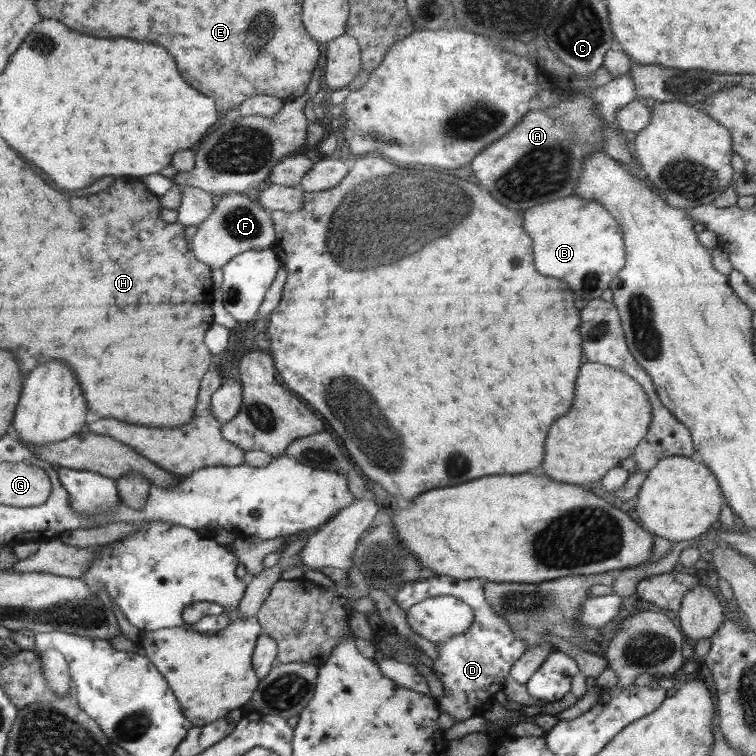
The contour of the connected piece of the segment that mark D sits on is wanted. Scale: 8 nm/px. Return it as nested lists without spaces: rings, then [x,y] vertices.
[[[434,576],[404,583],[392,594],[395,603],[405,614],[411,606],[426,600],[429,596],[455,596],[473,610],[474,618],[467,632],[455,634],[448,640],[434,642],[438,659],[434,661],[432,672],[443,682],[444,686],[443,696],[435,699],[436,708],[440,712],[450,714],[456,722],[480,714],[486,702],[491,700],[497,692],[504,690],[512,665],[527,650],[526,643],[514,634],[505,618],[496,614],[486,602],[483,582],[475,578],[457,579],[451,576]]]

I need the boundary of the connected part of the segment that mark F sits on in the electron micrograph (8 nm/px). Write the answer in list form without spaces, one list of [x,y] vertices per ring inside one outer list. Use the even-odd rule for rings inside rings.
[[[230,193],[216,197],[214,211],[198,226],[196,235],[190,240],[194,257],[212,270],[216,270],[224,267],[238,254],[246,253],[249,250],[270,249],[275,239],[275,229],[270,214],[271,212],[261,207],[259,202],[252,202],[245,194]]]

